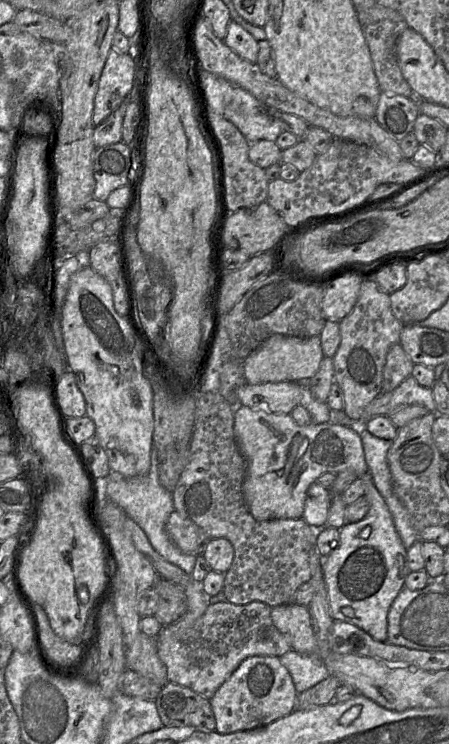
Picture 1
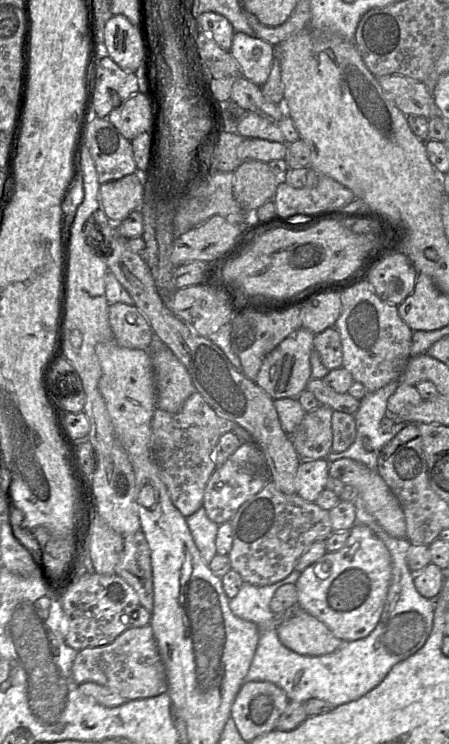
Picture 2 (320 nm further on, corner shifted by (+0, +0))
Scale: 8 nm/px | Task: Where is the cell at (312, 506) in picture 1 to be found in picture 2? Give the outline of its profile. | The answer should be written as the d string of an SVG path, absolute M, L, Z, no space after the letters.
M327 458L300 462L296 474L296 493L305 501L315 502L326 489L329 463Z

